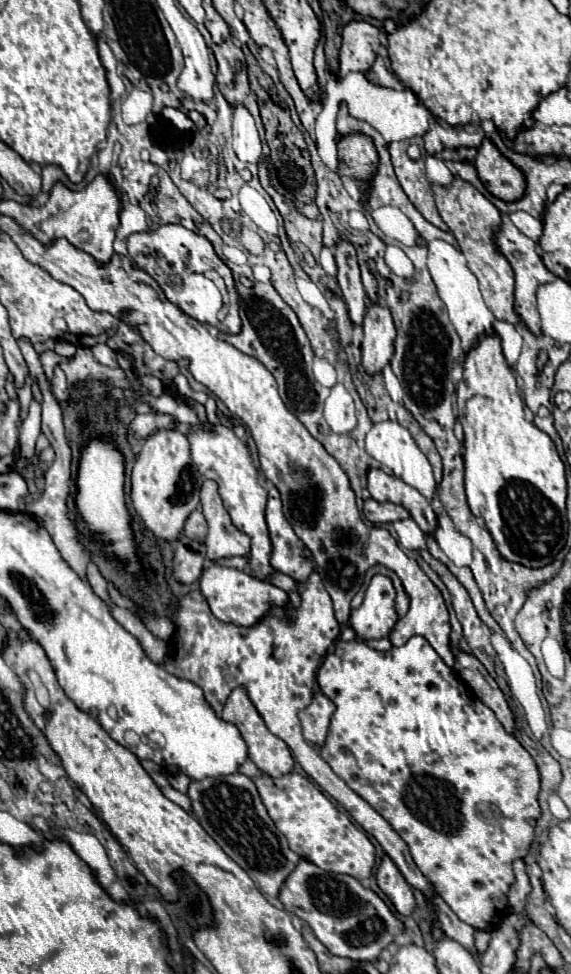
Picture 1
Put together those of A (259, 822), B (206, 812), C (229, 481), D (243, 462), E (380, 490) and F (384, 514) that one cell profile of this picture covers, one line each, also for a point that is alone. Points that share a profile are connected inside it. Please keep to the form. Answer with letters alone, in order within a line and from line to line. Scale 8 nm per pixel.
A B
C D
E
F

